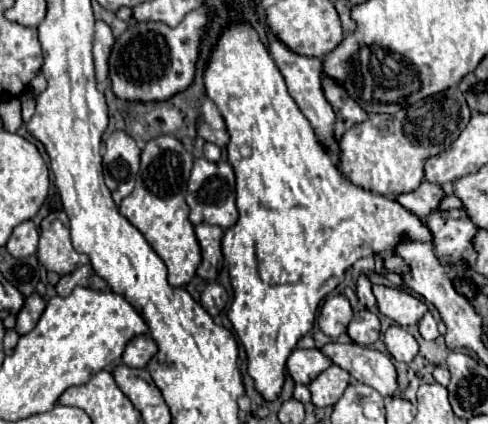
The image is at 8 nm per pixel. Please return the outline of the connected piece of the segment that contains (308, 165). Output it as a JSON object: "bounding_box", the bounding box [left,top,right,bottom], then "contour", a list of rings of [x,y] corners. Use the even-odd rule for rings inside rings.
{"bounding_box":[202,21,434,401],"contour":[[[250,21],[226,23],[204,65],[202,79],[206,95],[216,103],[224,117],[230,137],[226,147],[228,161],[236,173],[236,201],[240,219],[224,233],[222,239],[222,251],[228,261],[230,283],[234,287],[234,301],[228,311],[228,319],[232,321],[232,327],[246,349],[248,373],[256,381],[256,389],[264,395],[264,399],[272,401],[282,389],[288,355],[296,347],[296,341],[312,329],[320,301],[342,283],[344,271],[362,257],[394,251],[402,241],[420,241],[432,245],[434,237],[426,223],[404,209],[396,199],[364,191],[340,175],[336,163],[320,147],[312,125],[288,95],[284,75]],[[250,239],[256,259],[252,279]]]}

